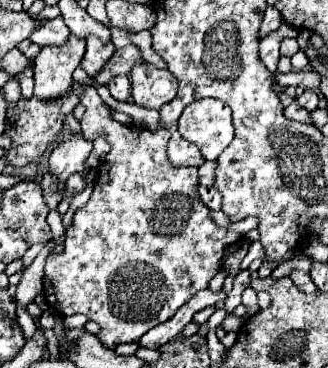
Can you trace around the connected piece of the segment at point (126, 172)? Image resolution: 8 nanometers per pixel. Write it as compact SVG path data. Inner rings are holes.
M75 86L75 90L79 90L81 104L85 106L85 114L81 118L83 136L87 140L95 140L95 136L103 134L111 144L111 152L99 166L97 184L89 202L75 212L73 226L67 228L65 250L47 258L43 278L45 300L63 316L85 314L89 320L97 322L101 326L101 342L107 348L115 348L123 342L139 340L147 330L167 322L189 298L207 288L209 280L221 270L225 250L231 244L241 242L249 230L257 228L259 220L255 216L247 216L227 228L215 226L209 218L211 210L201 204L197 194L198 168L171 166L167 158L167 142L171 138L169 130L163 128L151 132L141 126L123 126L111 120L109 108L93 86Z

